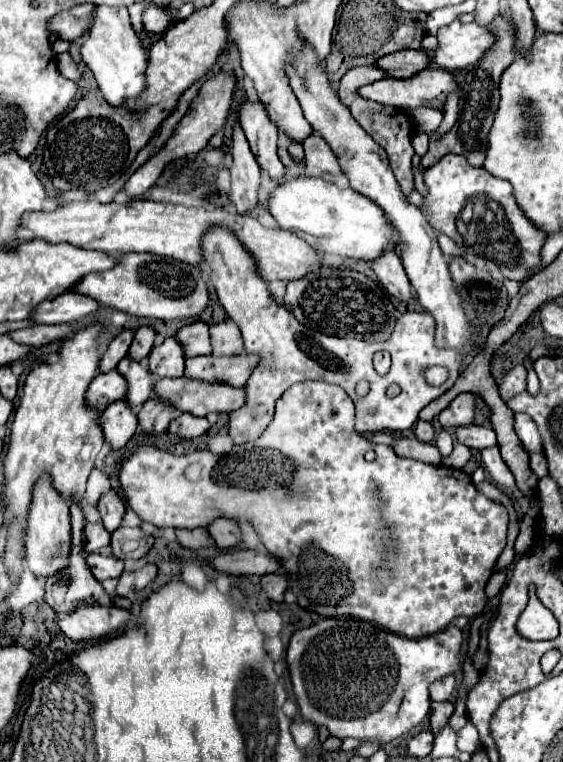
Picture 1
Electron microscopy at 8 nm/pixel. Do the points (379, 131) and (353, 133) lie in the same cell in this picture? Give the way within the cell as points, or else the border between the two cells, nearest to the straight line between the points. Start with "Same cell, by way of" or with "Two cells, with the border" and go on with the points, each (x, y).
Two cells, with the border (337, 93), (339, 100), (350, 110), (351, 116), (360, 124), (360, 127), (380, 147), (384, 148), (396, 181), (407, 196)

